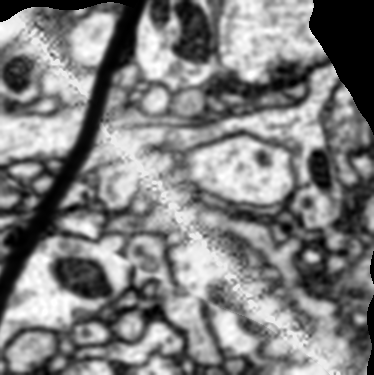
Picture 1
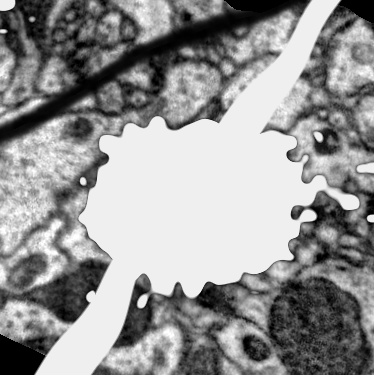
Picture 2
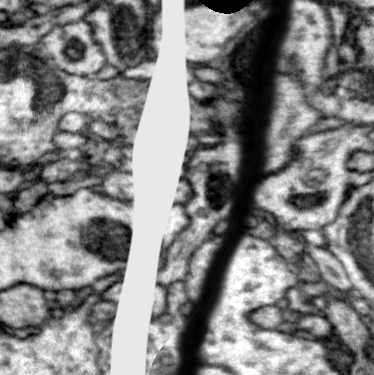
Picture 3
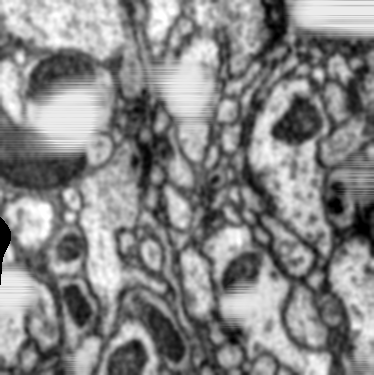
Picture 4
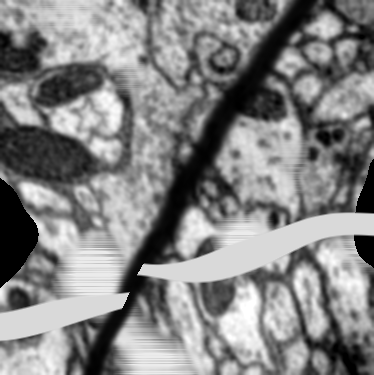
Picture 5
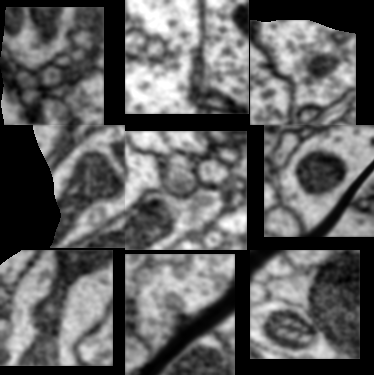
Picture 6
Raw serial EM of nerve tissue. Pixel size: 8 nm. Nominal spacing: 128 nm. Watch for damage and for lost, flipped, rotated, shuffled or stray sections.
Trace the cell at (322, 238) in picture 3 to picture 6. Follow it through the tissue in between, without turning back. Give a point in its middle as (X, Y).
(55, 111)

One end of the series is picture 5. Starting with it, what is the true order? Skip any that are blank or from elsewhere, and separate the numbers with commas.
5, 4, 1, 3, 2, 6

